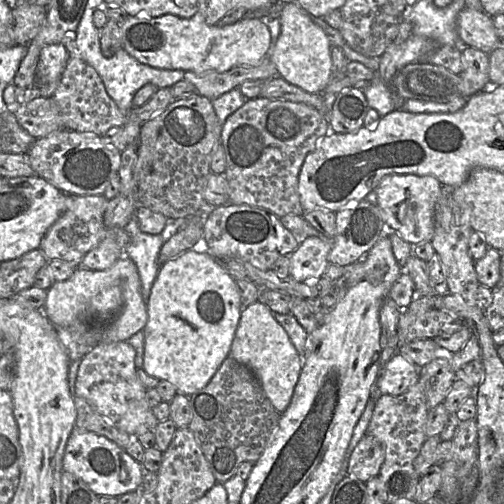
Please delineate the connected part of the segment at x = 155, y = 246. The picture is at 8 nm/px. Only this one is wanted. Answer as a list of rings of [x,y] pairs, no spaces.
[[[134,213],[124,230],[129,235],[129,243],[124,247],[124,255],[136,265],[141,283],[141,293],[145,305],[148,303],[151,288],[160,269],[158,256],[168,232],[147,234],[138,227]]]

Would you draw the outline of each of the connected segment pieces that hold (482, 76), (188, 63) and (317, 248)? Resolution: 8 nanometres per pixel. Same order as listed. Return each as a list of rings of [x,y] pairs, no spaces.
[[[466,46],[462,51],[463,71],[459,74],[460,94],[465,98],[484,90],[490,82],[489,79],[489,56],[487,53]]]
[[[199,12],[191,18],[172,14],[159,17],[129,16],[121,24],[121,38],[123,48],[142,64],[195,73],[223,73],[234,67],[257,66],[269,56],[271,48],[266,20],[244,17],[231,25],[208,25],[204,15]]]
[[[306,237],[290,257],[289,275],[298,282],[309,282],[324,277],[330,264],[331,242],[319,237]]]

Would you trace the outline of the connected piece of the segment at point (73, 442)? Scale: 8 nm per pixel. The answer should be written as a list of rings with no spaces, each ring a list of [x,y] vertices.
[[[74,427],[66,443],[63,471],[79,477],[98,496],[115,496],[136,491],[143,481],[142,464],[135,461],[125,449],[102,435]]]

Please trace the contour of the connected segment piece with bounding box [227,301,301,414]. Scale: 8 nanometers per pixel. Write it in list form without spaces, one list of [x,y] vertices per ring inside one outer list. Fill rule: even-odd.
[[[256,301],[242,309],[227,357],[247,366],[256,375],[277,412],[282,414],[287,409],[301,371],[301,357],[264,303]]]

